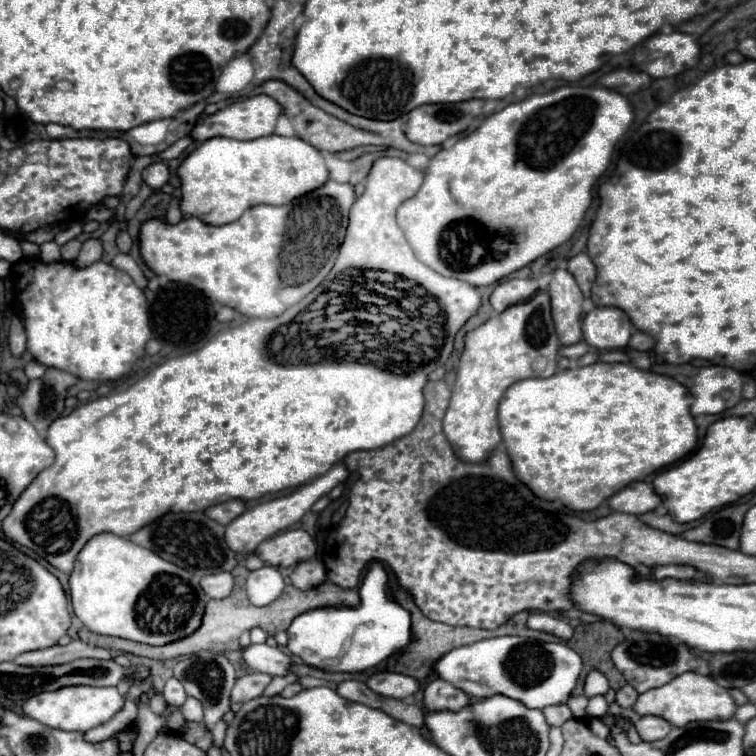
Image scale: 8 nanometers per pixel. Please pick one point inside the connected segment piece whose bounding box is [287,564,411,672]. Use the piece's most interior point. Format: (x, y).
(336, 639)

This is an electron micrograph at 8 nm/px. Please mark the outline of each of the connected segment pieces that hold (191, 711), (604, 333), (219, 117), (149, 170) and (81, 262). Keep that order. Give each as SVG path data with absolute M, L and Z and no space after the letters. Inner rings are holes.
M189 696L189 700L185 700L185 704L181 706L181 712L183 712L185 720L189 720L189 722L201 722L201 720L203 720L201 704L199 704L199 700L195 700L195 698L191 698L191 696Z
M593 308L583 318L583 338L597 350L625 348L631 332L631 320L619 308Z
M253 96L247 98L243 102L235 102L229 104L223 110L217 110L215 114L201 114L199 122L195 124L195 128L191 130L191 138L197 142L203 140L211 140L215 136L223 136L223 138L235 138L235 140L253 140L253 138L261 138L261 136L269 136L273 134L277 116L281 114L281 106L271 98L271 96Z
M155 162L143 170L143 180L151 188L163 188L169 182L169 168L165 162Z
M89 238L87 242L83 242L83 248L81 248L81 252L73 264L83 268L83 266L97 262L101 256L103 256L103 242L99 238Z

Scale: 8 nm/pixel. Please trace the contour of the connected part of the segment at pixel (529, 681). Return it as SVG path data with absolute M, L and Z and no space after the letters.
M501 636L447 652L439 664L433 664L433 672L469 696L487 698L501 694L519 700L527 708L543 710L547 706L567 704L581 674L581 658L561 642L547 644L521 636Z

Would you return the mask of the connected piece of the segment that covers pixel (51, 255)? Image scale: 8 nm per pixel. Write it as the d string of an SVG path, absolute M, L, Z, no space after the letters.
M45 242L45 244L41 244L41 260L43 260L43 262L57 262L57 260L61 260L59 246L57 246L55 242Z

